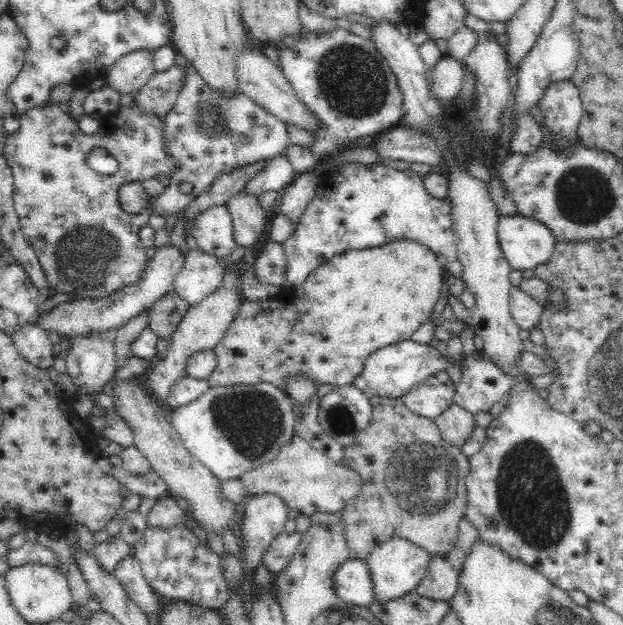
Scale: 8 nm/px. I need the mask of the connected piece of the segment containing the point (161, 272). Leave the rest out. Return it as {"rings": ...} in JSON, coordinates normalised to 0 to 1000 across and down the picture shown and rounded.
{"rings":[[[276,390],[250,397],[249,410],[238,414],[226,445],[217,453],[178,467],[178,472],[161,477],[120,477],[95,485],[77,501],[66,502],[58,510],[59,522],[69,525],[75,534],[93,533],[100,541],[124,541],[146,533],[177,533],[191,528],[207,517],[210,509],[220,507],[239,490],[244,491],[254,478],[278,462],[284,437],[291,434],[297,410]]]}

